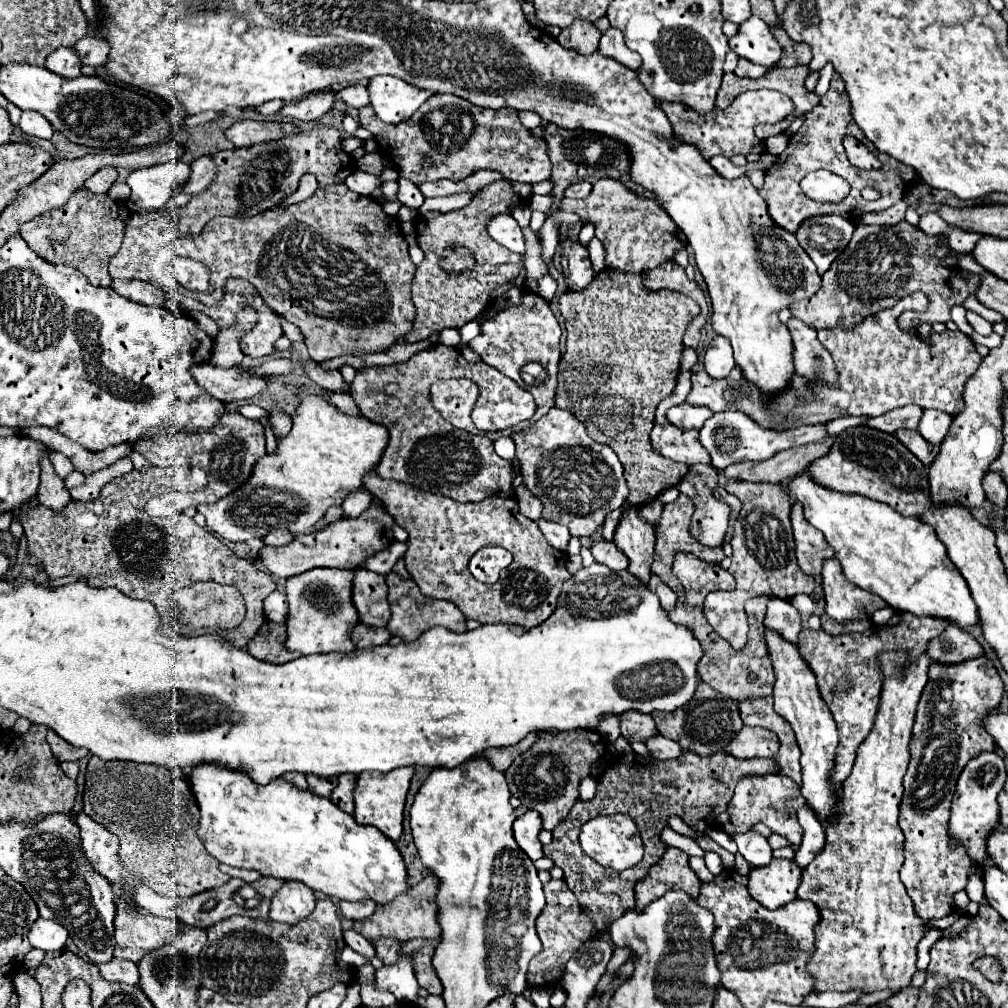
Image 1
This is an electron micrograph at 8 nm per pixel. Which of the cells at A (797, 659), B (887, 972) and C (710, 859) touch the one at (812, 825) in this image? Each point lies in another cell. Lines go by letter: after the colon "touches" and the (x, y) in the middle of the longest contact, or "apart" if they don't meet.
A: touches (816, 814)
B: touches (818, 851)
C: apart

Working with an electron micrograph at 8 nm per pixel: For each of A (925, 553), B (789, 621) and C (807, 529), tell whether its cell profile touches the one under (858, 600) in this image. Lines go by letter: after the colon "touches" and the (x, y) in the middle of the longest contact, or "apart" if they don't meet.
A: touches (857, 584)
B: apart
C: touches (823, 562)

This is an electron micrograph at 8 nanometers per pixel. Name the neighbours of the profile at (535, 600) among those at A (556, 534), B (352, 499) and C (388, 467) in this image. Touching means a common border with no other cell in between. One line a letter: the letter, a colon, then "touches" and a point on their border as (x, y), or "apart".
A: touches (546, 539)
B: touches (368, 491)
C: touches (438, 491)

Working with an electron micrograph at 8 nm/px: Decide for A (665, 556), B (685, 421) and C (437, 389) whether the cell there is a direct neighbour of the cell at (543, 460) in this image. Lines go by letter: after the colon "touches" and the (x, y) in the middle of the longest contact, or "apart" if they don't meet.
A: apart
B: apart
C: touches (520, 430)

